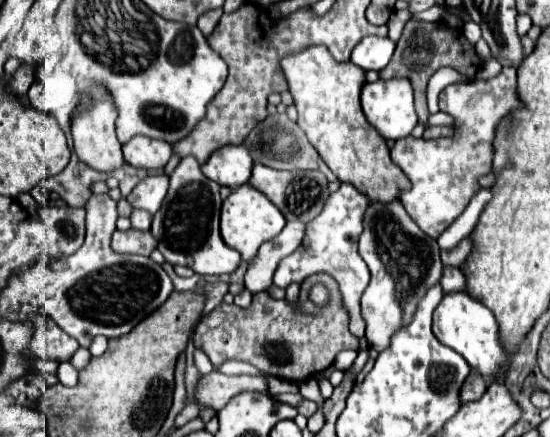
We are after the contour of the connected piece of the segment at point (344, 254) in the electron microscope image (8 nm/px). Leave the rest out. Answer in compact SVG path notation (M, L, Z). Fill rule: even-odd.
M340 183L340 189L328 197L322 213L306 225L306 235L302 245L294 253L284 257L274 273L274 285L280 289L286 289L290 283L302 283L306 277L316 273L328 273L330 277L334 277L342 293L342 305L350 317L350 331L356 337L364 337L360 297L370 281L368 265L358 253L358 237L364 231L362 221L368 205L370 205L368 197L364 197L354 185Z

